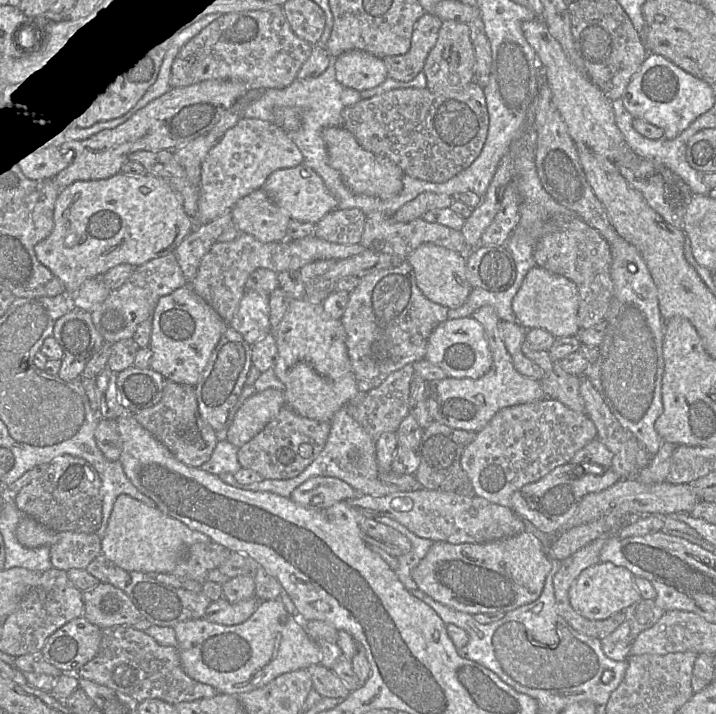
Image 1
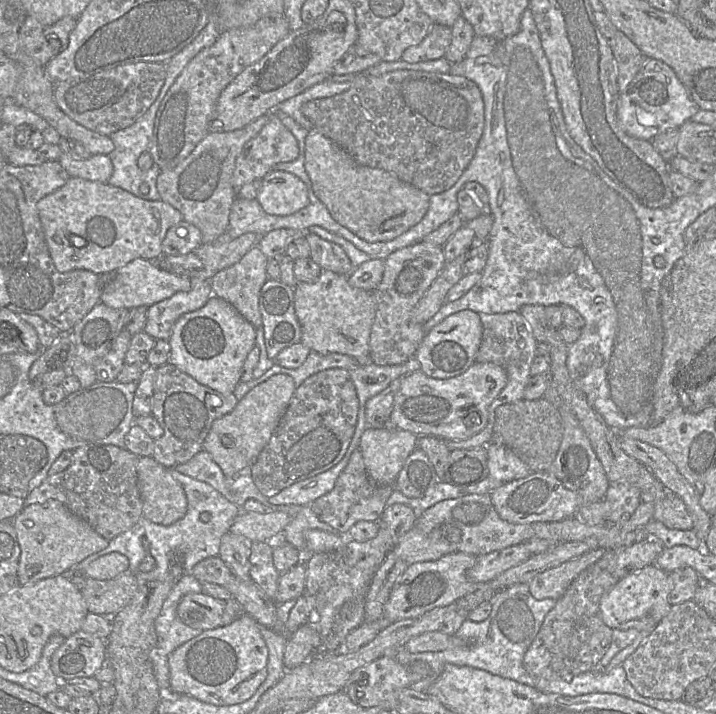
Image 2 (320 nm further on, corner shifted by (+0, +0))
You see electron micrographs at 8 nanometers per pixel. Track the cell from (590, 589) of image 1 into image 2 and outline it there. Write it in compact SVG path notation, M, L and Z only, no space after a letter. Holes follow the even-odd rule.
M654 564L619 579L618 582L602 596L600 612L603 622L611 629L627 630L635 628L639 632L653 630L671 609L669 594L671 580L667 572Z

